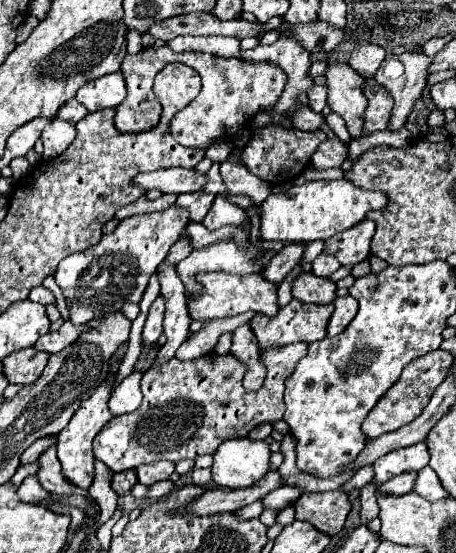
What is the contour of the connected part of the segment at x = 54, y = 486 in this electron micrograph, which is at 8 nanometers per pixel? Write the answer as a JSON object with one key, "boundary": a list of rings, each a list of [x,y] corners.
{"boundary":[[[49,448],[49,452],[43,452],[39,456],[39,472],[37,472],[37,478],[39,478],[39,484],[47,490],[47,492],[57,492],[57,494],[83,494],[83,496],[89,496],[87,490],[81,490],[73,484],[67,484],[63,474],[61,474],[61,464],[57,460],[57,454],[55,454],[55,448]]]}

